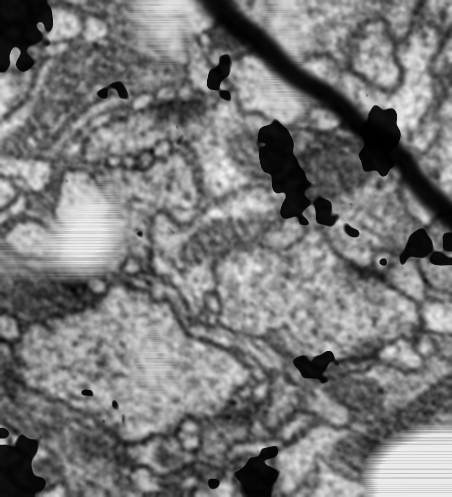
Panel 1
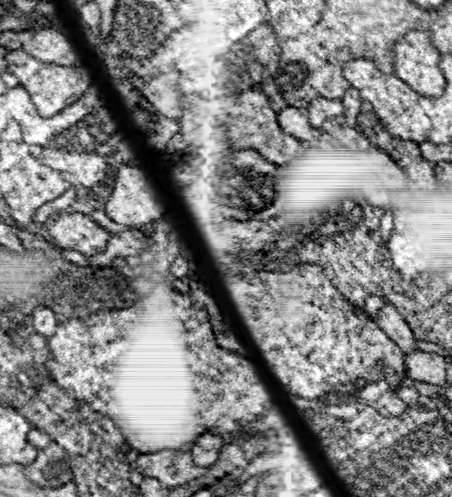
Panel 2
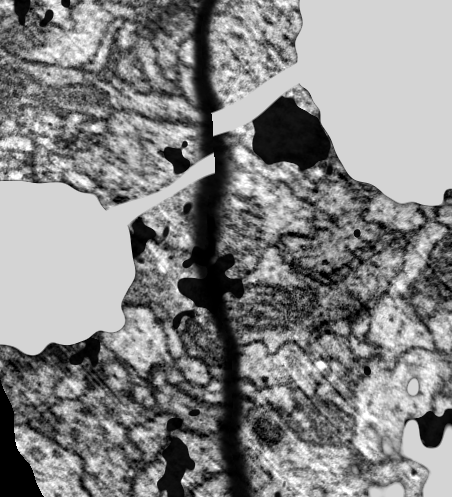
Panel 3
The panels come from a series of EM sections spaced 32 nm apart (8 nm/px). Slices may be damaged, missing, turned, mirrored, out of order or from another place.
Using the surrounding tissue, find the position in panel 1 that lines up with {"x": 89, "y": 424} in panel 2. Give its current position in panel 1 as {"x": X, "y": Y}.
{"x": 69, "y": 424}

